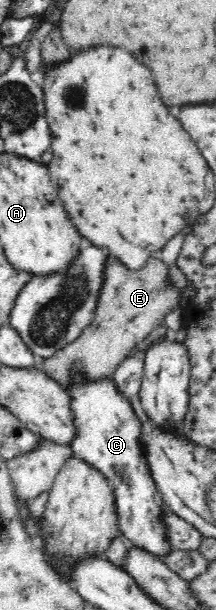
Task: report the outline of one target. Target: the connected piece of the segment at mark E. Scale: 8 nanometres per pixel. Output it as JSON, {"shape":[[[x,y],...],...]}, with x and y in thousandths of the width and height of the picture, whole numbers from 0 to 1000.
{"shape":[[[736,418],[699,421],[644,443],[593,441],[523,420],[500,423],[435,528],[361,557],[208,589],[199,608],[292,634],[315,630],[315,610],[343,597],[375,600],[384,620],[403,623],[523,620],[537,600],[611,582],[630,561],[667,557],[722,536],[782,530],[792,508],[847,498],[852,472],[810,469],[778,443],[782,436]]]}

